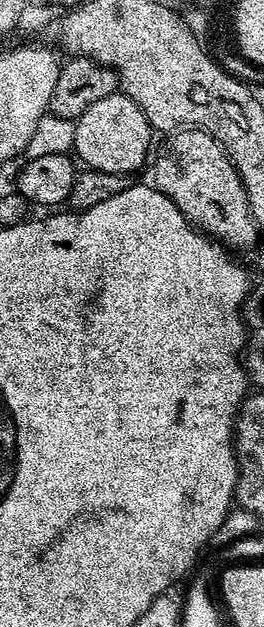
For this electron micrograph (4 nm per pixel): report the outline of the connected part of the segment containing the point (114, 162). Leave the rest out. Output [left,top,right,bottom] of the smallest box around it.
[73,91,153,175]

